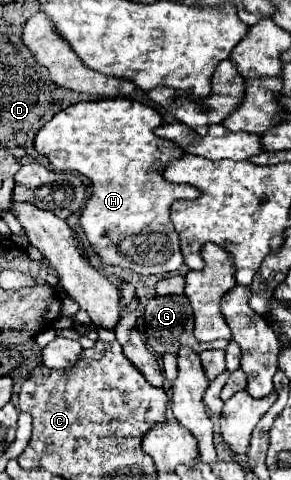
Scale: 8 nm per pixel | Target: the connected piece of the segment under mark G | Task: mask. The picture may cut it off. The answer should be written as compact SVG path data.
M184 294L180 296L154 296L144 310L144 334L146 334L146 342L152 354L156 356L164 356L164 354L178 354L178 350L182 346L192 348L196 354L204 352L204 350L224 350L228 346L228 342L210 342L210 344L200 344L194 340L194 318L192 318L192 308L190 302Z

